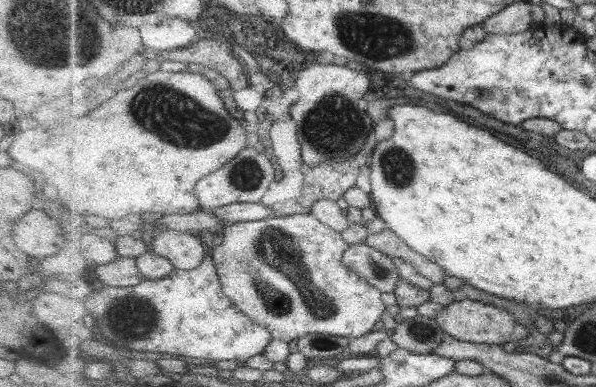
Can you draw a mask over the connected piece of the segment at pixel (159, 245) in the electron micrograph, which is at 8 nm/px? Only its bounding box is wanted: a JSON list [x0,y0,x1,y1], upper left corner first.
[151,230,208,268]

